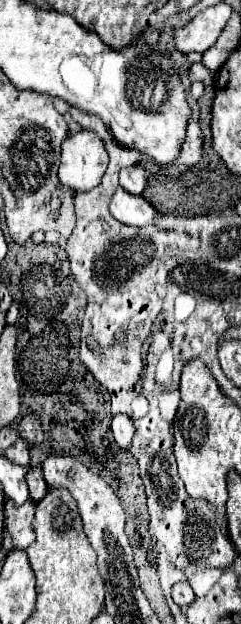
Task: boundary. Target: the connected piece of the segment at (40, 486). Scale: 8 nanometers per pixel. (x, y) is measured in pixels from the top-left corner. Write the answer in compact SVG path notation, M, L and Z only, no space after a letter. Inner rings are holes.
M42 468L28 470L26 480L28 480L28 488L30 488L30 498L38 504L46 496L46 492L48 492L48 486L46 486L46 482L42 478Z

